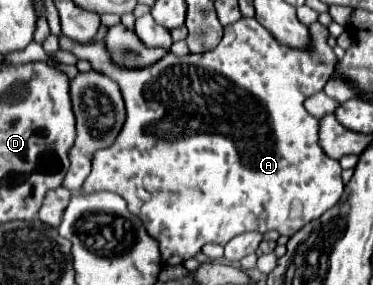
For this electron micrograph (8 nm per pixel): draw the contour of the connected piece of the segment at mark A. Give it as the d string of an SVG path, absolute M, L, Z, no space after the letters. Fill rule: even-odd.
M241 18L241 20L225 26L225 36L215 50L209 50L205 54L187 54L187 56L175 56L175 54L169 52L161 62L157 62L149 68L143 68L143 70L127 70L127 68L113 66L109 62L109 54L105 52L105 46L101 42L77 44L77 42L71 42L69 38L65 38L61 34L59 36L59 48L61 50L67 50L67 52L75 54L77 58L89 60L95 70L99 70L99 72L103 72L109 78L119 82L119 88L121 88L121 94L123 94L123 100L125 100L125 110L127 110L125 126L121 128L121 134L115 138L113 146L109 146L105 150L99 150L93 156L93 170L83 184L83 192L107 190L107 192L121 194L121 198L127 202L129 210L135 216L141 218L147 234L159 242L161 260L167 266L179 266L181 262L185 262L185 260L193 258L197 252L201 252L201 248L209 242L227 244L233 236L249 232L249 230L257 230L261 234L265 234L269 230L275 230L283 236L293 236L307 222L317 220L323 212L327 212L329 208L333 208L333 204L337 204L337 200L343 194L343 182L341 182L339 162L329 158L319 146L319 138L317 138L319 118L313 118L303 108L303 96L313 96L319 90L323 90L323 86L327 84L327 80L333 74L333 68L337 64L337 56L335 56L333 48L329 48L329 44L327 44L327 36L329 36L327 28L321 26L319 22L315 22L315 24L309 26L309 34L311 34L311 42L309 42L307 48L289 48L285 44L279 44L273 38L273 34L267 32L255 18Z

